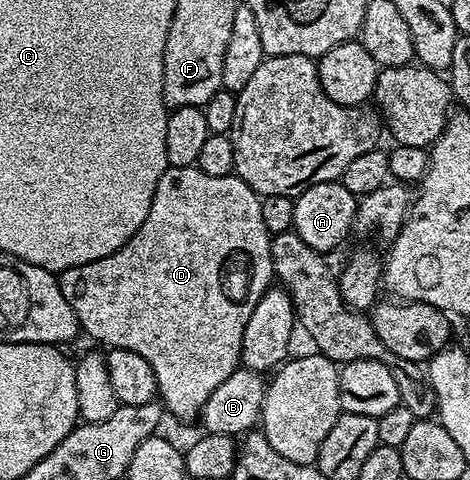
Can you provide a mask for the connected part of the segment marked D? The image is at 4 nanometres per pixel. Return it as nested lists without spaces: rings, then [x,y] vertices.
[[[197,164],[185,165],[184,167],[169,166],[164,175],[160,175],[160,183],[156,187],[156,195],[152,199],[152,207],[148,207],[148,219],[140,223],[136,235],[124,243],[112,255],[104,259],[96,259],[87,265],[65,269],[58,277],[58,286],[68,299],[72,311],[78,320],[79,330],[83,334],[87,333],[94,341],[106,345],[110,349],[127,349],[136,351],[136,355],[144,355],[148,359],[148,367],[156,375],[158,384],[158,397],[164,406],[165,412],[174,417],[183,417],[190,421],[201,414],[204,403],[208,403],[208,395],[228,379],[235,369],[239,368],[241,362],[241,340],[244,339],[245,324],[248,319],[252,319],[252,313],[256,310],[256,305],[261,297],[265,295],[266,290],[271,288],[275,280],[274,264],[270,254],[270,239],[272,234],[268,227],[264,227],[264,211],[262,210],[262,198],[255,193],[248,183],[244,183],[237,175],[225,177],[224,175],[204,175],[204,171],[198,169]]]

